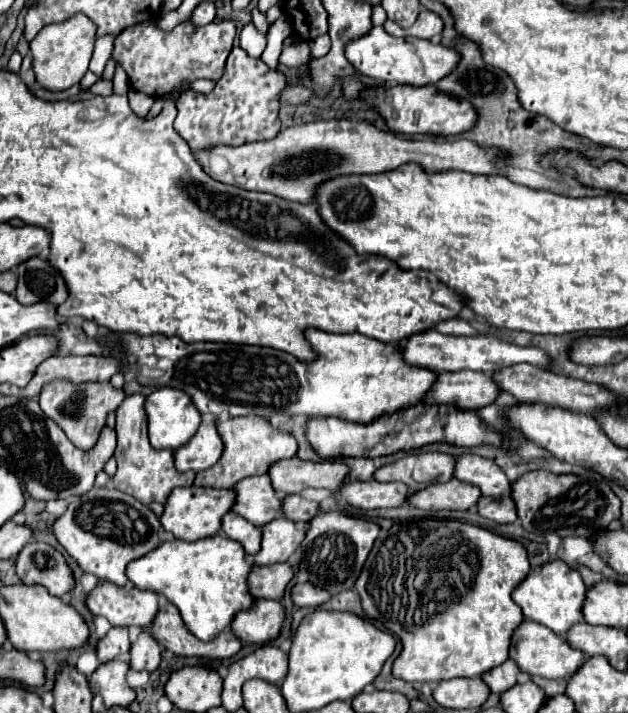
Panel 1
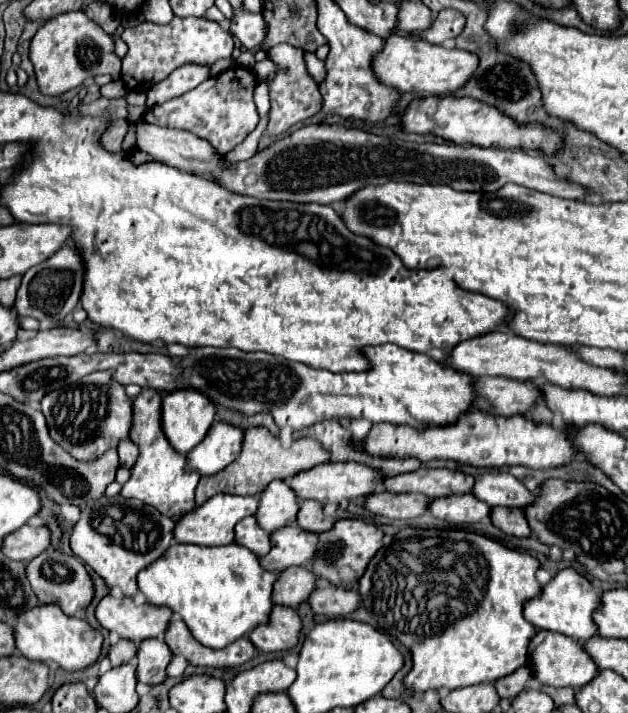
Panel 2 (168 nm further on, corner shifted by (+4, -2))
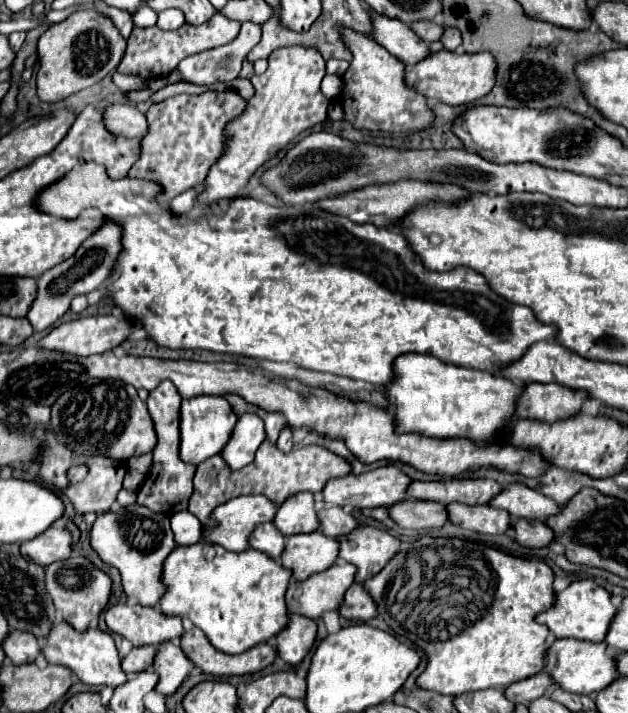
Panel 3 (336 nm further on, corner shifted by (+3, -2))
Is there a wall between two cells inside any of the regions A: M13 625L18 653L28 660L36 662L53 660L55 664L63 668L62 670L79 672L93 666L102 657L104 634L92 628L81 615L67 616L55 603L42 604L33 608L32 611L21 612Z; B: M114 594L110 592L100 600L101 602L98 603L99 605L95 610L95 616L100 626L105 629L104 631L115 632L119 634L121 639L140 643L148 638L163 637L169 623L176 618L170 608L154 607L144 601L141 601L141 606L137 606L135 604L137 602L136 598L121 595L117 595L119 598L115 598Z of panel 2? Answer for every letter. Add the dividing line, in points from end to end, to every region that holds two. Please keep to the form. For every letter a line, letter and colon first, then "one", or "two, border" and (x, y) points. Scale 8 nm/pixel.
A: one
B: one

